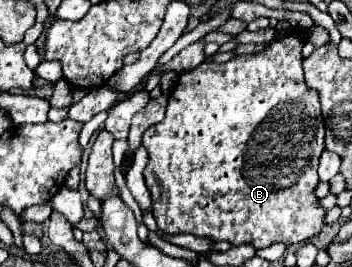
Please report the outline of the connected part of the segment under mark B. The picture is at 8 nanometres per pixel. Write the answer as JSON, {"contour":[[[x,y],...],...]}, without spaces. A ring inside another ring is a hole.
{"contour":[[[292,29],[284,37],[276,37],[270,43],[266,43],[266,49],[250,55],[238,55],[232,57],[226,63],[202,63],[192,71],[186,71],[178,77],[178,85],[172,91],[168,99],[168,109],[166,117],[156,123],[154,127],[146,129],[142,137],[142,145],[148,149],[148,167],[144,169],[146,177],[146,187],[152,195],[152,211],[154,219],[158,223],[158,229],[168,233],[168,235],[180,235],[180,233],[192,233],[198,237],[210,237],[216,241],[230,241],[232,245],[240,243],[252,243],[256,249],[270,247],[274,243],[300,243],[316,237],[320,229],[324,227],[324,217],[326,209],[318,203],[318,197],[314,195],[316,185],[320,183],[316,165],[320,161],[320,155],[324,151],[324,117],[322,117],[322,105],[320,105],[320,95],[318,91],[310,89],[304,81],[304,71],[302,71],[302,47],[306,39],[302,37],[300,29]]]}

